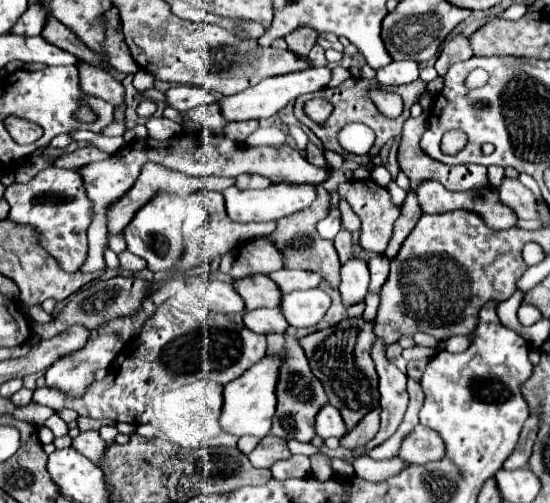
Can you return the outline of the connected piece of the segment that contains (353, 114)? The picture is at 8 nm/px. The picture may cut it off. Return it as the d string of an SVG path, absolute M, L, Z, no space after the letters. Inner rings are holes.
M348 79L348 81L344 81L342 85L338 85L336 89L328 89L328 87L326 87L326 89L322 89L322 91L318 91L318 93L302 95L302 97L298 97L298 99L296 99L296 103L294 103L296 119L314 131L314 135L322 141L324 149L338 151L344 159L350 159L350 161L356 161L356 163L362 163L362 157L360 157L360 155L352 155L352 153L344 151L344 149L340 147L340 143L338 143L338 139L336 139L336 137L338 137L338 131L340 131L344 125L348 125L348 123L364 123L364 125L368 125L368 127L374 131L374 135L376 135L376 141L374 141L372 149L368 151L368 163L370 163L370 159L372 159L374 155L378 155L380 147L382 147L386 141L396 139L396 137L400 137L400 135L402 135L402 125L404 125L404 121L410 117L410 107L420 99L422 91L426 89L426 81L416 79L414 83L400 85L400 87L392 87L392 91L400 93L400 95L402 95L402 99L404 99L404 111L402 111L402 115L400 115L400 117L396 117L396 119L388 119L388 117L384 117L384 115L376 109L376 105L372 103L372 99L368 97L368 89L370 89L372 85L378 85L378 83L376 83L376 81L366 81L366 79ZM312 97L326 97L326 99L332 103L332 107L334 107L334 109L332 109L332 113L330 113L330 117L328 117L322 125L314 123L314 121L304 113L304 103L306 103L308 99L312 99Z

